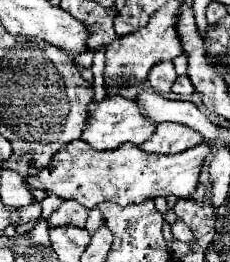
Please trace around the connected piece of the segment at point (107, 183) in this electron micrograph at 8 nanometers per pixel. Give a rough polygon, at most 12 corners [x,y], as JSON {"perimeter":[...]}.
{"perimeter":[[73,140],[27,176],[95,208],[189,198],[211,146],[175,156]]}

